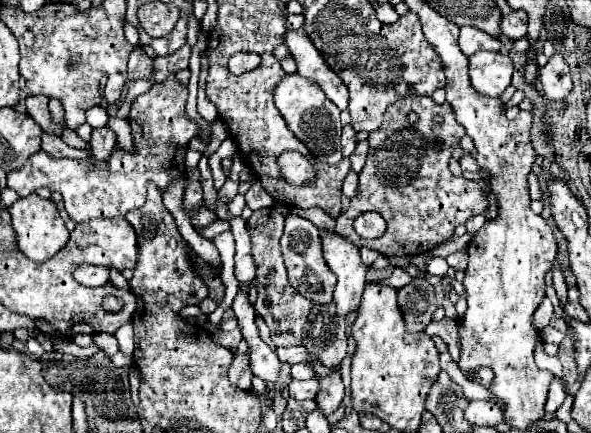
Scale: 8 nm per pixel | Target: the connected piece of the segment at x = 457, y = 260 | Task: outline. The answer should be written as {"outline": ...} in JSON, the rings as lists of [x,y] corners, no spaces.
{"outline":[[[461,249],[461,251],[455,251],[453,255],[447,257],[447,263],[455,269],[467,269],[467,261],[469,261],[469,255],[467,255],[467,249]]]}

